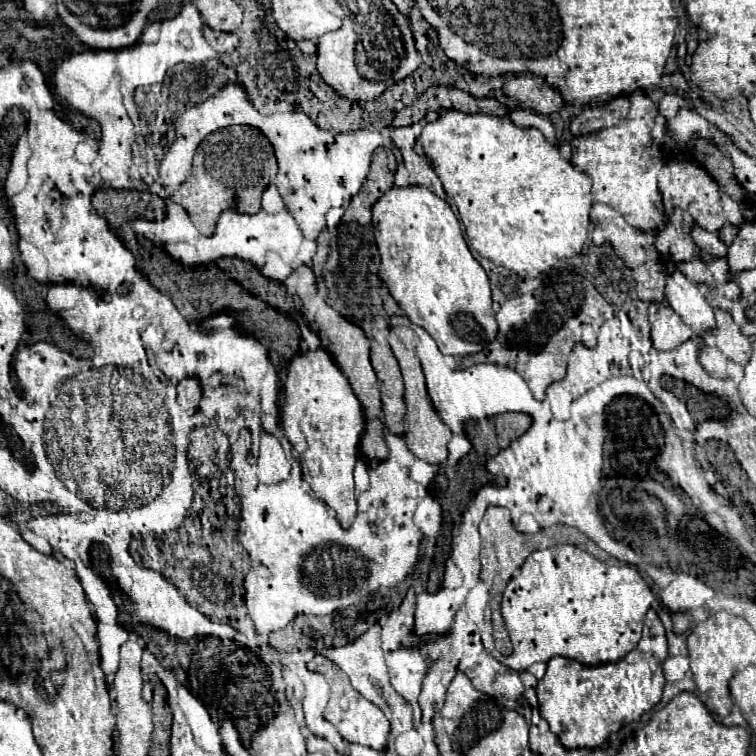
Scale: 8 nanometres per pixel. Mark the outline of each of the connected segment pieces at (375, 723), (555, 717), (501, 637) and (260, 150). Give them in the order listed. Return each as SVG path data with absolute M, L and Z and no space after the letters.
M314 655L308 669L324 675L328 685L330 685L330 699L328 699L328 705L326 705L326 711L324 711L324 719L338 731L342 741L346 745L356 743L356 745L362 745L362 747L370 747L374 751L386 751L388 735L390 735L390 723L388 723L386 715L382 713L382 709L376 707L374 703L366 701L362 695L358 695L350 687L346 675L338 667L334 667L326 657Z
M650 609L644 617L644 635L640 643L620 661L580 667L562 657L546 663L546 675L536 687L540 715L550 725L556 741L564 749L597 749L610 735L630 723L638 722L644 713L657 705L665 685L660 659L666 657L666 639L662 623Z
M490 505L478 525L480 529L480 537L482 537L482 545L480 545L480 579L482 583L488 587L488 605L490 605L490 627L492 627L492 639L494 639L494 649L502 655L510 655L512 653L512 645L510 645L510 639L508 639L508 633L500 621L500 611L498 611L498 601L500 601L500 595L502 595L502 589L506 585L506 581L510 579L512 571L518 569L524 559L530 555L530 541L526 541L528 537L518 533L514 527L512 527L512 521L508 517L508 511L504 507L494 507Z
M232 125L214 131L198 145L188 179L174 187L168 199L184 209L186 217L194 223L200 235L212 237L216 221L224 211L234 211L240 215L258 213L260 197L264 189L274 183L276 175L278 165L270 141L254 127Z

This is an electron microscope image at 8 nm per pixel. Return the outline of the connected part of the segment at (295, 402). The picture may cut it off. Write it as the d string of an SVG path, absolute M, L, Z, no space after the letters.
M318 349L312 353L306 353L302 357L296 357L290 365L288 379L285 382L284 406L280 412L280 429L282 435L288 439L292 449L300 453L300 469L304 483L310 487L310 495L314 499L324 501L336 515L336 521L340 527L348 529L358 513L356 505L356 493L354 493L354 479L352 471L356 465L356 451L358 443L364 431L364 419L362 419L362 407L352 393L348 381L344 379L342 371L328 359L328 355Z

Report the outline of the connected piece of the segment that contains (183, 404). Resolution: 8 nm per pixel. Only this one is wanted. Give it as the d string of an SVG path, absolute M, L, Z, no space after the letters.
M186 377L186 379L182 379L182 381L176 383L176 403L186 413L192 413L192 411L198 409L200 395L202 395L202 387L200 387L198 379Z

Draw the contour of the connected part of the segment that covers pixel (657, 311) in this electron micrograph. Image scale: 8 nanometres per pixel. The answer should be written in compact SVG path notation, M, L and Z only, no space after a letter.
M652 303L648 307L648 325L650 343L654 349L674 349L694 337L694 333L680 321L680 317L666 303Z

